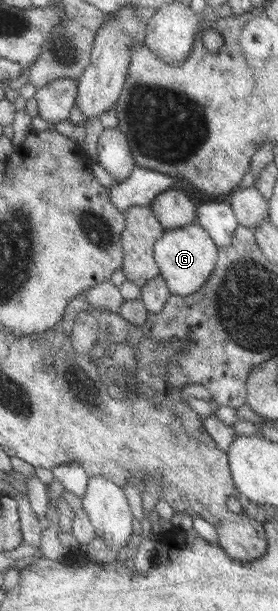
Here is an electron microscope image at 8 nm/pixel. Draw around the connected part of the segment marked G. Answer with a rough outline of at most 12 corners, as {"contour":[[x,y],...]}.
{"contour":[[199,224],[156,241],[160,278],[172,295],[196,293],[217,261]]}

